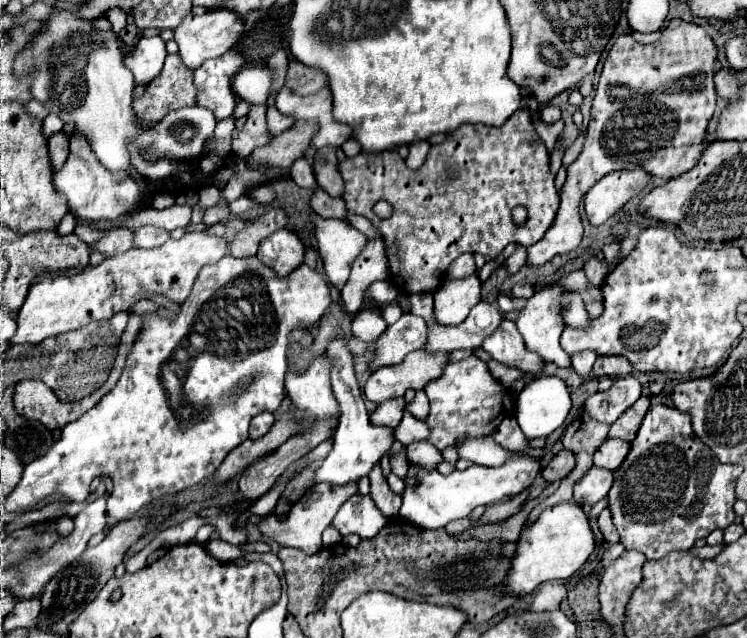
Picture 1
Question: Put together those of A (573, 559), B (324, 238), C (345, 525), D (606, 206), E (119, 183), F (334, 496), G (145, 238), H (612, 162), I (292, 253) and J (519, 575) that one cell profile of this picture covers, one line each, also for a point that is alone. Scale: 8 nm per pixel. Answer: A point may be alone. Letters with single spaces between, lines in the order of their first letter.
A J
B
C
D
E
F
G
H
I

